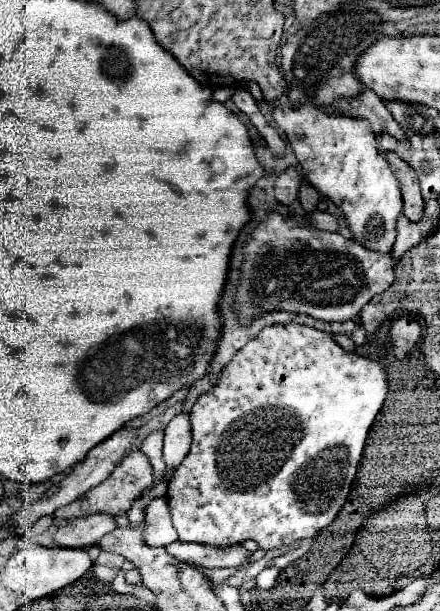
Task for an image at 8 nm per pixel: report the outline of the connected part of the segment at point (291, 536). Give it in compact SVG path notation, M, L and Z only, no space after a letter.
M295 322L263 328L233 356L217 388L203 394L189 414L193 444L167 490L179 540L217 548L255 540L261 550L269 552L323 532L347 500L369 430L387 392L385 366L379 360L345 352L327 332Z

